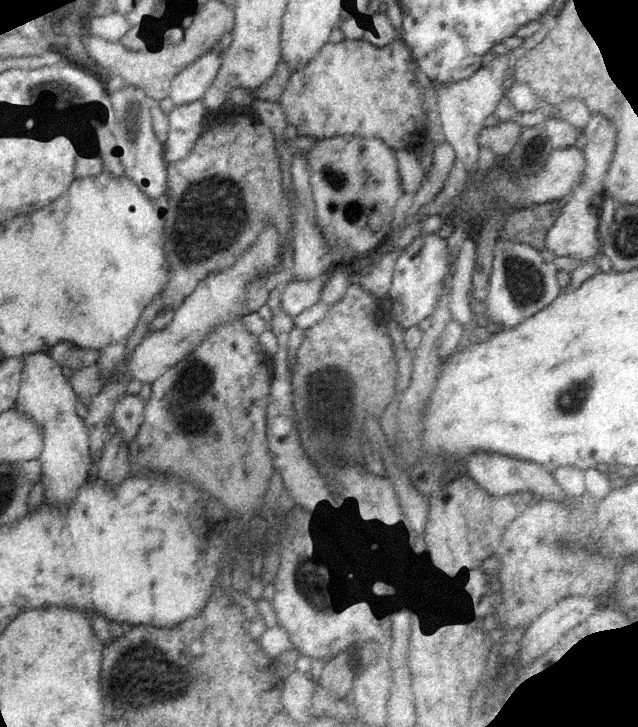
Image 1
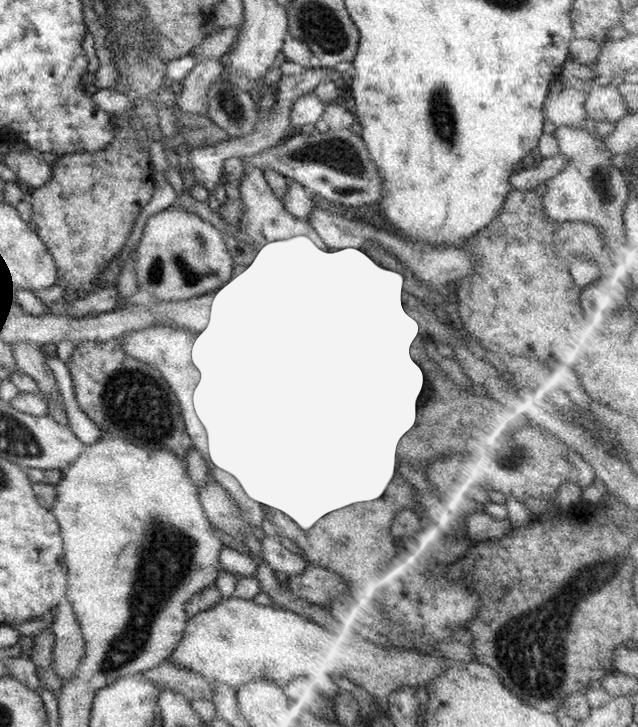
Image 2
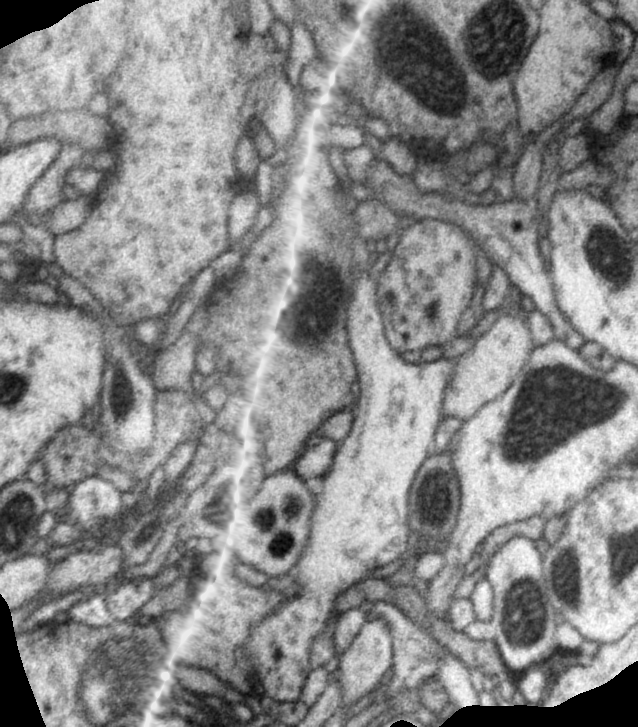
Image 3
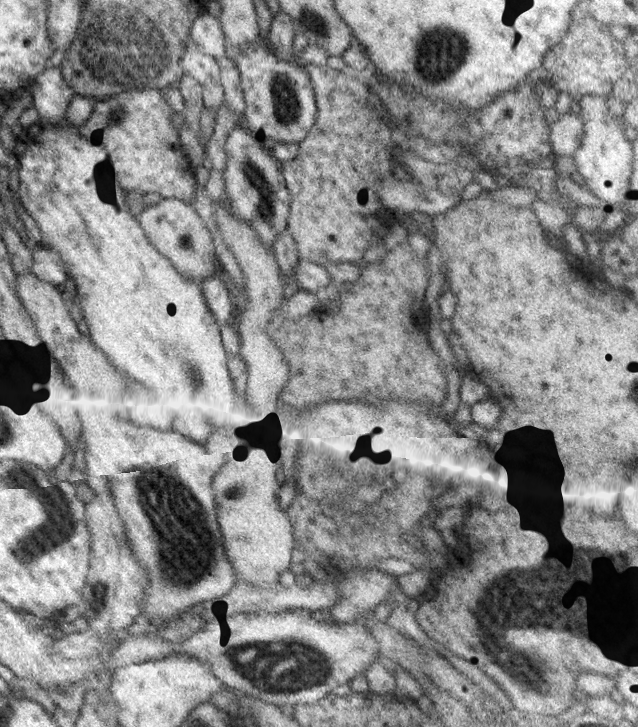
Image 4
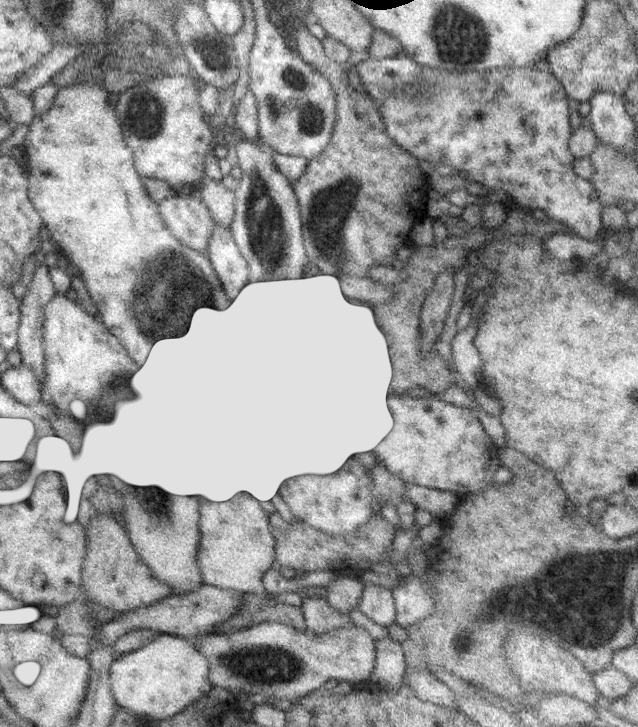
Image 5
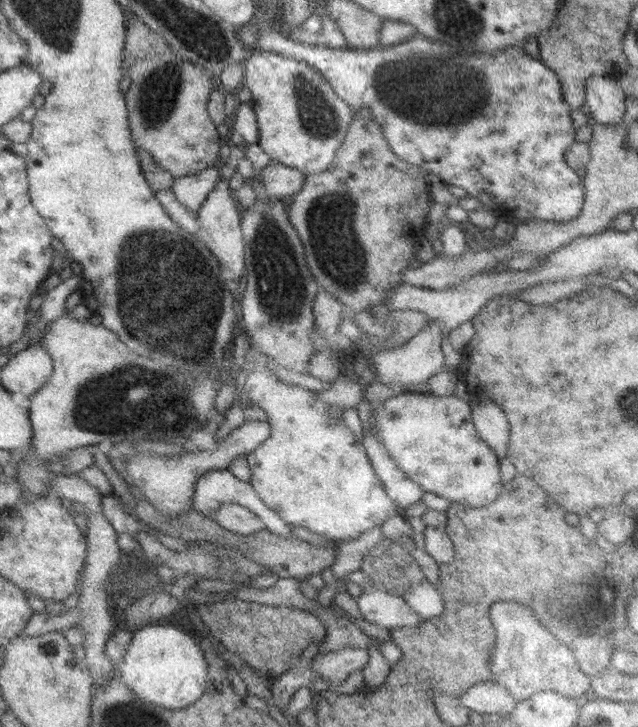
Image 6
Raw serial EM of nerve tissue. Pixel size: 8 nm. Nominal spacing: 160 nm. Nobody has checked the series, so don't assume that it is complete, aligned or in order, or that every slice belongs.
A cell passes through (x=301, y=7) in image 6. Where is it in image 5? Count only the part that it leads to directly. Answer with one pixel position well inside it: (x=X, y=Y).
(x=357, y=202)

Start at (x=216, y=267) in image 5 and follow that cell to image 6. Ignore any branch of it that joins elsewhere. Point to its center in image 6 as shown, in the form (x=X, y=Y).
(x=219, y=224)

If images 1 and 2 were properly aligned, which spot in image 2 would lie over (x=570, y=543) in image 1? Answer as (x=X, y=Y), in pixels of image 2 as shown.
(x=583, y=216)

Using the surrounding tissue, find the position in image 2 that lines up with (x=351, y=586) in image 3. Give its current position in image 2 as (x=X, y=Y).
(x=100, y=289)

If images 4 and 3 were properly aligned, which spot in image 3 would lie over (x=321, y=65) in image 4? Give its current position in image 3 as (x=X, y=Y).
(x=46, y=493)

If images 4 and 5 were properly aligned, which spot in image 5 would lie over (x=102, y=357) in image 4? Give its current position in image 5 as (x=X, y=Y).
(x=116, y=357)

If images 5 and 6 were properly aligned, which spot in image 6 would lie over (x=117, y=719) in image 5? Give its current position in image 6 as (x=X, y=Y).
(x=117, y=719)

